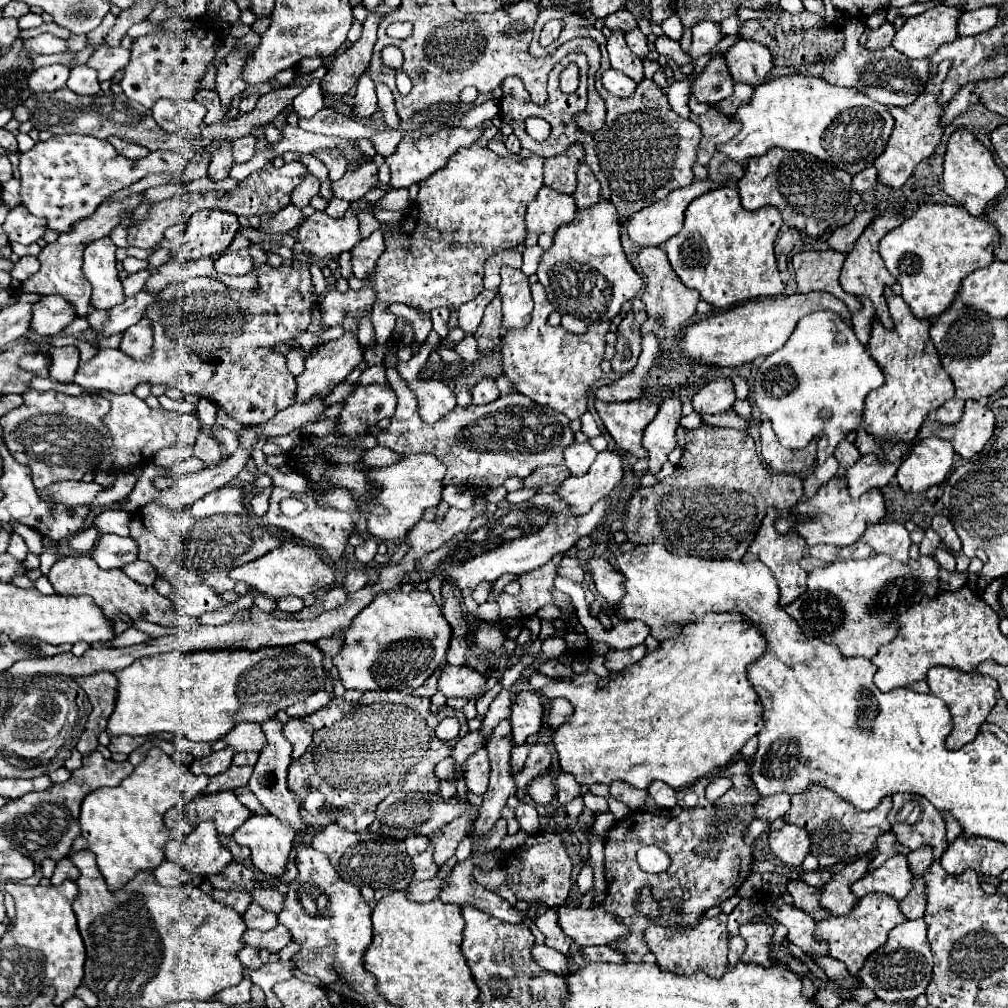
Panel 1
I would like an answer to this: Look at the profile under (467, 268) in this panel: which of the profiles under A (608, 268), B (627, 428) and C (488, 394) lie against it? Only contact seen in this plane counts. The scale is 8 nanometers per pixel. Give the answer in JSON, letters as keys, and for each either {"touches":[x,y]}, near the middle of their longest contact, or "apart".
{"A":"apart","B":"apart","C":"apart"}

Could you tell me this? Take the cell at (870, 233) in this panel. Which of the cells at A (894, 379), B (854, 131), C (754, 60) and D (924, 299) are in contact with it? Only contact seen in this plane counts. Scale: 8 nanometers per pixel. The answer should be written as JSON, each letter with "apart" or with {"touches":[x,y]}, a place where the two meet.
{"A":{"touches":[886,303]},"B":"apart","C":"apart","D":{"touches":[880,253]}}

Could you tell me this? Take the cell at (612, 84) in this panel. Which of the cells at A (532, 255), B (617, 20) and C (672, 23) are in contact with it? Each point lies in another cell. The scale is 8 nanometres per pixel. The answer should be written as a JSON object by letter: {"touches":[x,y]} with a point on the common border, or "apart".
{"A":"apart","B":"apart","C":"apart"}

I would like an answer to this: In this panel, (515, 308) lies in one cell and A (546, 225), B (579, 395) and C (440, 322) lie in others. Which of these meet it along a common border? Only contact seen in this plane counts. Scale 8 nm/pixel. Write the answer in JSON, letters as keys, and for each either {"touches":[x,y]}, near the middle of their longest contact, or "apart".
{"A":"apart","B":{"touches":[531,312]},"C":"apart"}

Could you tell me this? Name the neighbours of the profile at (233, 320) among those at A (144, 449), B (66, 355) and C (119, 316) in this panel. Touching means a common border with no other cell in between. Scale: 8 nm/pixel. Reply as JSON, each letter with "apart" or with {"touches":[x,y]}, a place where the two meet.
{"A":{"touches":[117,393]},"B":{"touches":[74,375]},"C":{"touches":[150,304]}}

